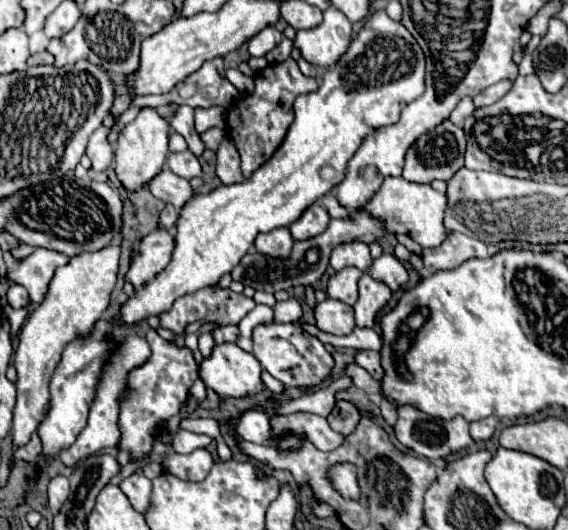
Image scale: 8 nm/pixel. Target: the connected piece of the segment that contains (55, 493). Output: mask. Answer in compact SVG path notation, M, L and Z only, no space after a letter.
M56 476L56 478L50 480L50 484L48 484L48 504L50 504L54 514L60 510L60 506L68 498L68 494L70 494L70 482L68 482L66 476Z

